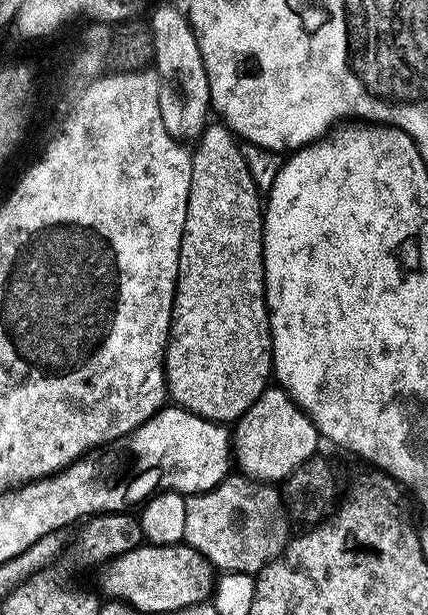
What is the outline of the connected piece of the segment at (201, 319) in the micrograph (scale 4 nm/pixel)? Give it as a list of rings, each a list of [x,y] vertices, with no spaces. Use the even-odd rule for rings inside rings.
[[[211,124],[206,132],[202,134],[200,140],[197,142],[196,148],[192,153],[194,166],[192,167],[192,187],[190,188],[190,202],[188,203],[188,219],[186,220],[184,235],[182,236],[178,284],[174,291],[174,315],[170,322],[170,343],[166,347],[166,359],[164,362],[166,387],[175,406],[181,406],[188,412],[195,413],[196,416],[200,416],[208,421],[234,423],[254,406],[255,401],[266,392],[272,381],[270,308],[266,306],[266,230],[264,228],[264,201],[259,194],[256,183],[252,179],[252,171],[248,171],[248,163],[242,154],[242,145],[240,144],[239,138],[231,133],[225,124]]]

